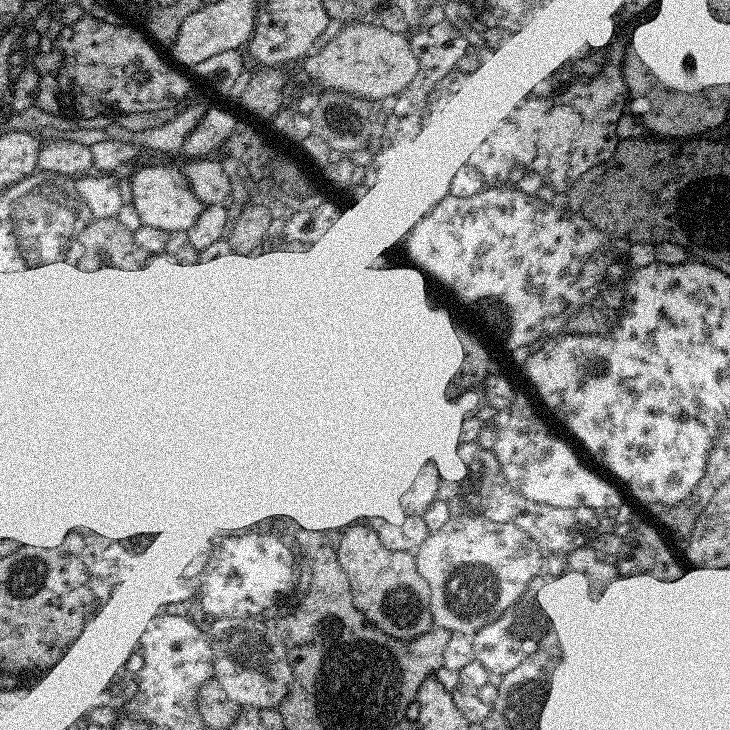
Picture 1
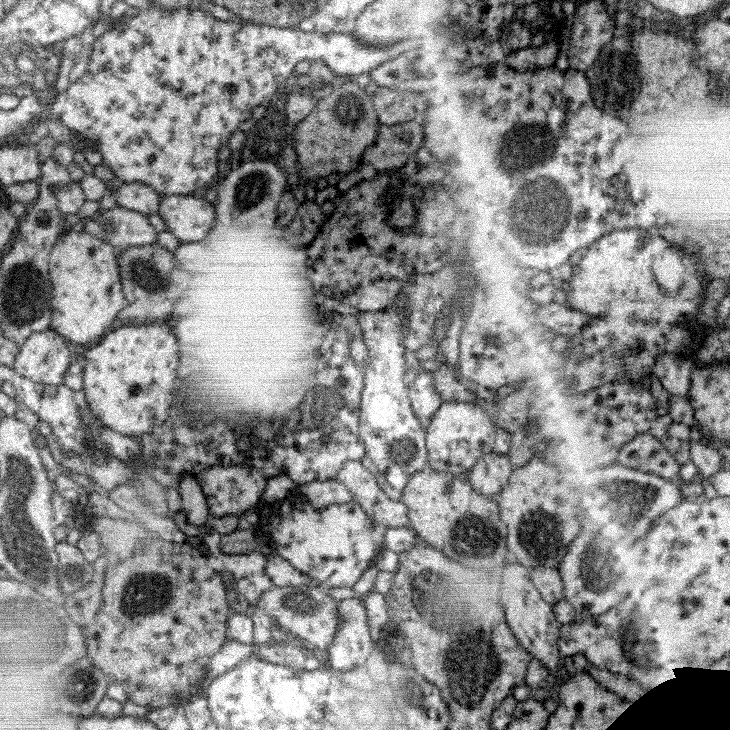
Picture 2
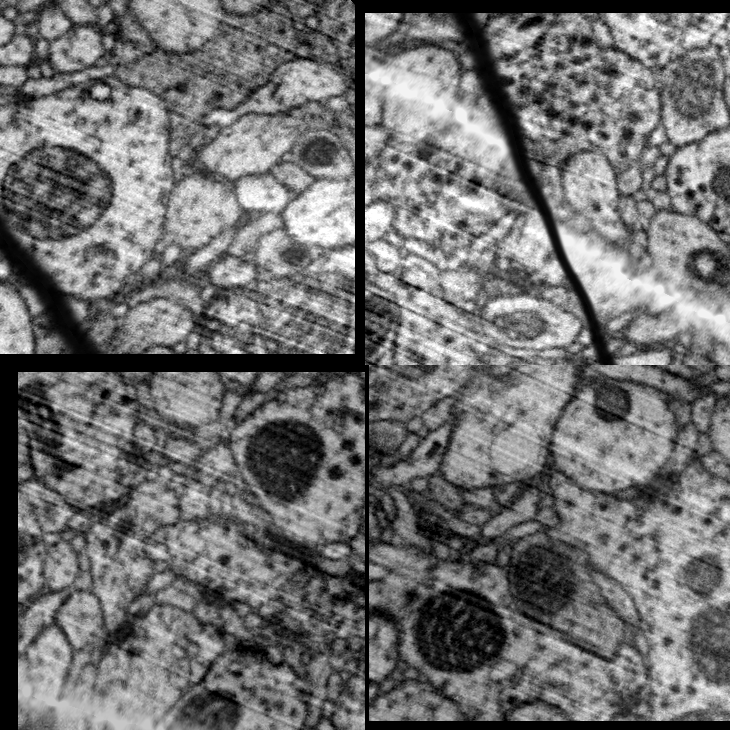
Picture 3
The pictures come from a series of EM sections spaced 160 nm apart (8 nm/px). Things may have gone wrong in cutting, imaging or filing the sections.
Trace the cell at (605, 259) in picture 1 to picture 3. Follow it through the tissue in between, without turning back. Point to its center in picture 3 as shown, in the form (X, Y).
(460, 628)

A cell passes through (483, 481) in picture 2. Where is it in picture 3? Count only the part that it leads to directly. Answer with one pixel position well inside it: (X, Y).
(61, 569)

